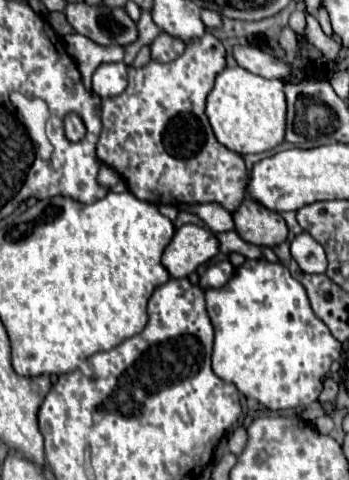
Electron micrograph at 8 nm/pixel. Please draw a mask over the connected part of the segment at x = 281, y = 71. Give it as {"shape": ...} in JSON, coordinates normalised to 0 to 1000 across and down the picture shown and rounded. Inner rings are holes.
{"shape":[[[668,96],[668,121],[679,129],[679,138],[725,150],[725,154],[742,154],[754,163],[817,163],[822,154],[834,154],[834,142],[805,129],[799,121],[782,121],[777,113],[731,100],[731,96]]]}

